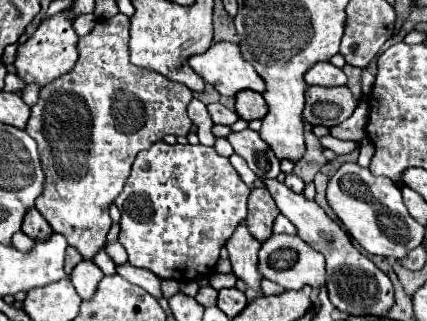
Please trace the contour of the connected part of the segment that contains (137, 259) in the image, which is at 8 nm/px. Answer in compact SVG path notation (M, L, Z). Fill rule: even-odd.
M154 142L150 150L136 156L132 174L124 184L124 190L114 200L122 212L118 242L128 252L128 262L138 268L146 268L160 278L174 278L178 282L196 280L198 274L212 274L220 258L220 250L232 236L234 228L246 220L246 200L250 188L242 182L230 160L220 156L214 148L202 144L166 144Z

